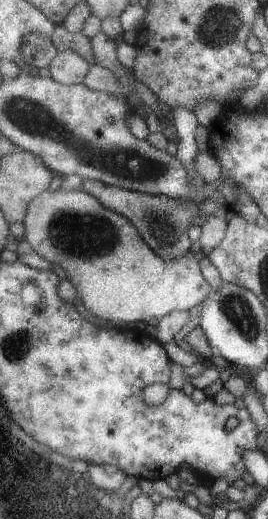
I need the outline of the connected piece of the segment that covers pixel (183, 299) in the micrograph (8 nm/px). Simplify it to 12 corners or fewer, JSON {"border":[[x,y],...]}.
{"border":[[84,189],[45,190],[24,239],[118,322],[213,291]]}

